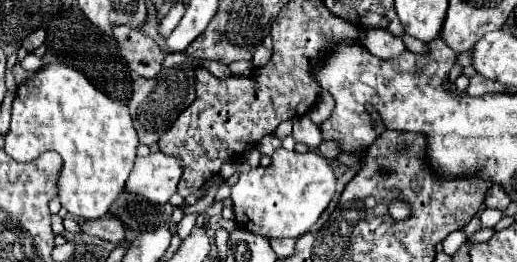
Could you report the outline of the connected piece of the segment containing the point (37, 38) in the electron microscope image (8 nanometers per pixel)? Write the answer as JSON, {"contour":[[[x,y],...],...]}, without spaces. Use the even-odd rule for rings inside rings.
{"contour":[[[38,29],[38,31],[34,31],[32,35],[28,35],[28,37],[22,41],[22,45],[24,45],[28,51],[34,51],[36,47],[40,47],[40,45],[44,43],[44,39],[46,39],[46,31],[44,31],[44,29]]]}

